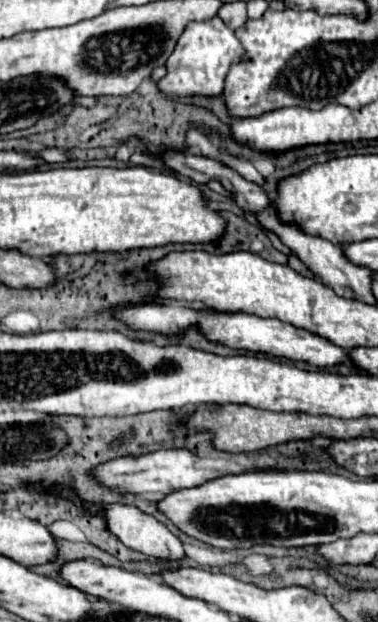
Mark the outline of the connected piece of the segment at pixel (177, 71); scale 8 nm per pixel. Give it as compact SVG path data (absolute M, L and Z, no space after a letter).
M213 17L209 21L193 23L185 27L185 33L181 33L173 53L169 55L165 63L165 77L157 81L157 87L167 97L193 97L193 95L205 95L205 97L219 97L225 87L225 77L233 63L245 61L245 49L235 37L235 31L229 29L219 17Z

